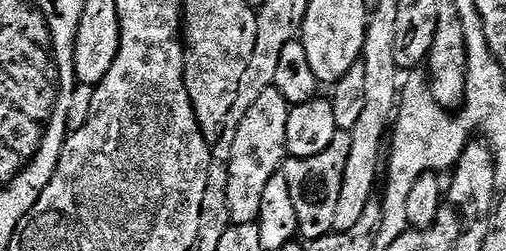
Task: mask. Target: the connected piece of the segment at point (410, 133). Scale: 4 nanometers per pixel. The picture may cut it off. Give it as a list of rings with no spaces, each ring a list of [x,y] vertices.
[[[408,87],[404,91],[403,88],[400,103],[401,101],[402,105],[397,106],[390,133],[392,143],[382,199],[396,197],[385,189],[392,189],[391,181],[394,181],[394,177],[398,177],[398,183],[404,187],[402,197],[408,200],[416,183],[426,174],[436,173],[432,171],[442,171],[444,169],[451,170],[459,162],[464,148],[464,140],[462,141],[458,135],[460,129],[449,116],[451,115],[449,110],[435,102],[435,99],[427,95],[425,90],[422,92],[418,87]]]

